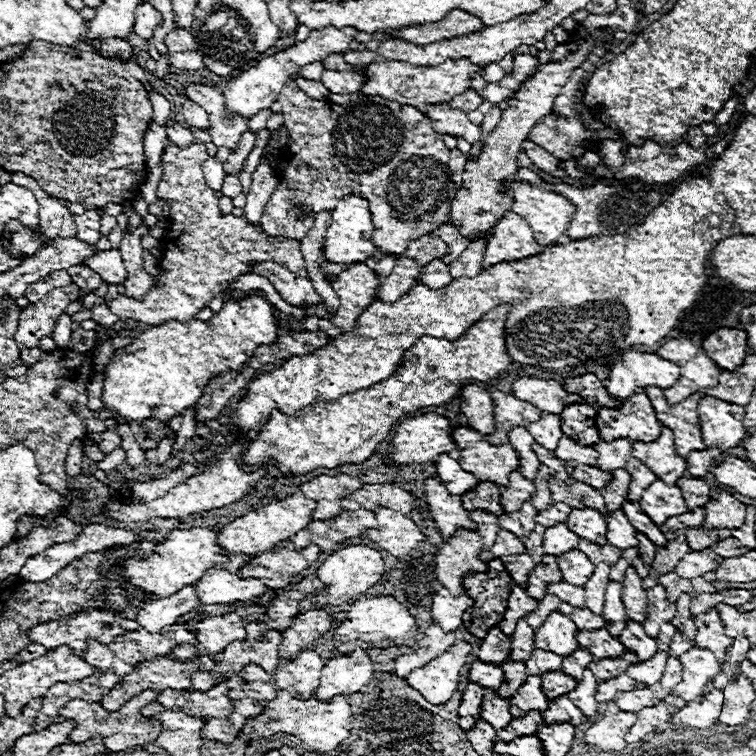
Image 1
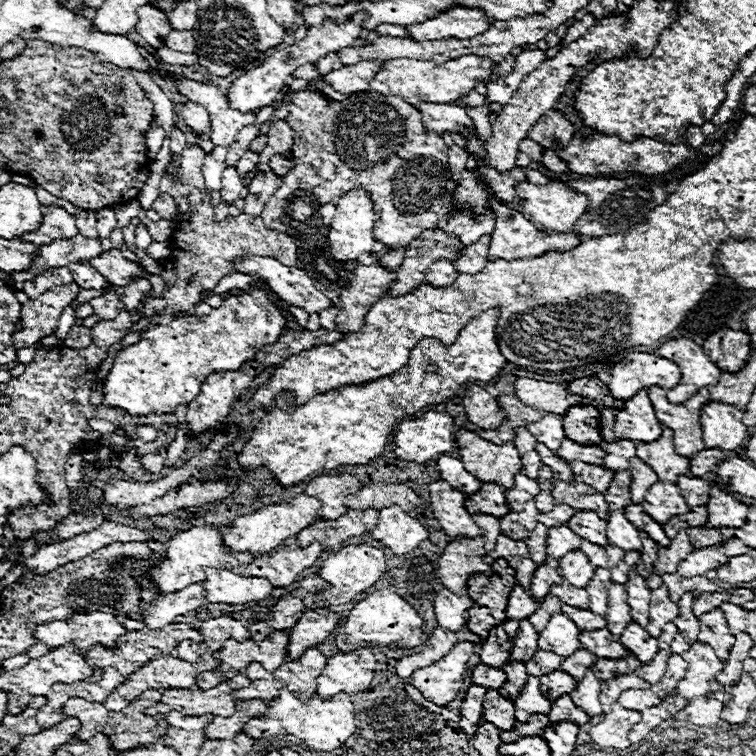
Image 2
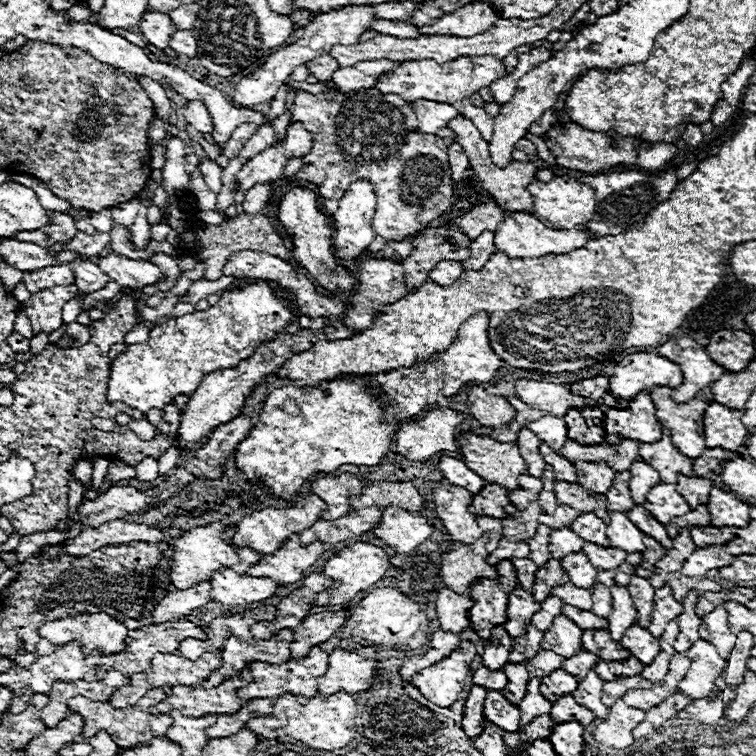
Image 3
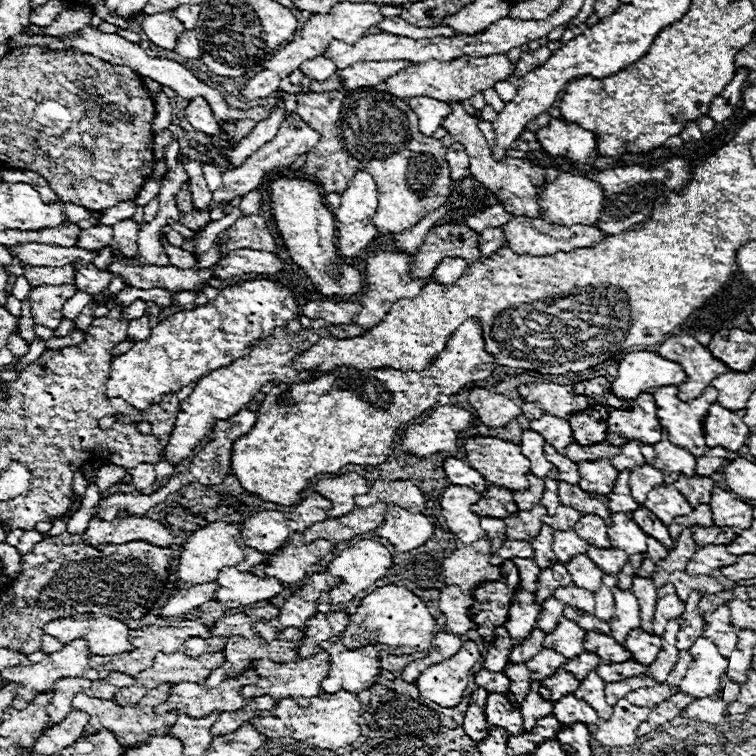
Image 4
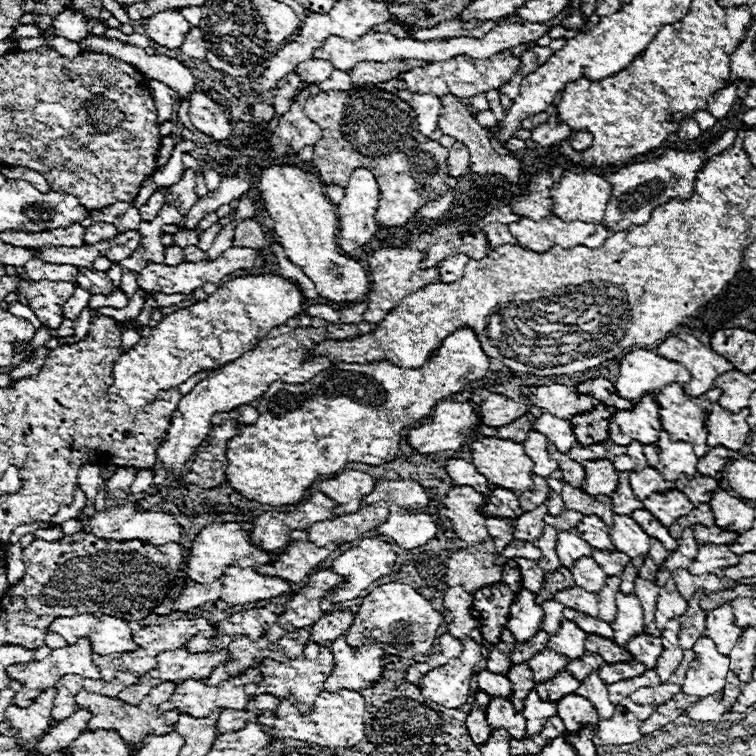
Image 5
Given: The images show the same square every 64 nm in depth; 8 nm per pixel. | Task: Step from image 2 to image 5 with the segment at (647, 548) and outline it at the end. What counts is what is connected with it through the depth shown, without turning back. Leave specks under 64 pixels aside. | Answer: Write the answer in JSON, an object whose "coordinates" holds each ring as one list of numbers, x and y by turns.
{"coordinates":[[650,540,650,550,648,550,648,556,660,566,664,560,666,560,666,556,668,556,670,552,658,542,658,540]]}

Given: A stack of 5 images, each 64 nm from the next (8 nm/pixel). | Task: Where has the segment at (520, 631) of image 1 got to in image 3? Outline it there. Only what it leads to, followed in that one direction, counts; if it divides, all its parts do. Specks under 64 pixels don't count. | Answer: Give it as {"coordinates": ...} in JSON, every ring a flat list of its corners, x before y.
{"coordinates":[[528,624,526,632,518,638,514,638,514,650,510,654,510,660,518,660,518,662,530,660,530,656,534,656,534,652,538,652,540,640,542,640,542,632,536,626]]}

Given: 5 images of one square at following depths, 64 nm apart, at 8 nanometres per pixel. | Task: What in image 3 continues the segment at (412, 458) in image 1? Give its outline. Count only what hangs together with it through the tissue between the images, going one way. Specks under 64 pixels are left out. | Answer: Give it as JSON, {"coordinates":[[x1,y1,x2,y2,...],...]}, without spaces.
{"coordinates":[[430,410,422,420,400,426,396,432,396,452,408,460,424,462,436,452,456,452,456,426,464,416,456,410]]}

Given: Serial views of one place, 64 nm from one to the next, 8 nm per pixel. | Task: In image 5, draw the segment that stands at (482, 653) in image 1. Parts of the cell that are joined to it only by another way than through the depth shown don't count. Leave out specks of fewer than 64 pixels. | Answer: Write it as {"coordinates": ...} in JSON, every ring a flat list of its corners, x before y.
{"coordinates":[[504,628,502,630,502,636,500,636,500,642,494,644,488,652,488,658,486,658,486,670,494,670,500,672,500,674,506,674,506,670,510,670,512,662,510,662,510,652,514,650,514,636]]}

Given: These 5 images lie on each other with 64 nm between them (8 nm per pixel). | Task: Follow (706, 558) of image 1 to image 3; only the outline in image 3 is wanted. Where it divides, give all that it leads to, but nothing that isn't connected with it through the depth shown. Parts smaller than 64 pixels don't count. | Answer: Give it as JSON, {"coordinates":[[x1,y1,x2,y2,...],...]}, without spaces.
{"coordinates":[[706,546,706,548,696,548,690,558,682,564,682,574,684,576,706,576,708,570,712,568,722,568,730,564,734,556,726,554,722,546]]}

